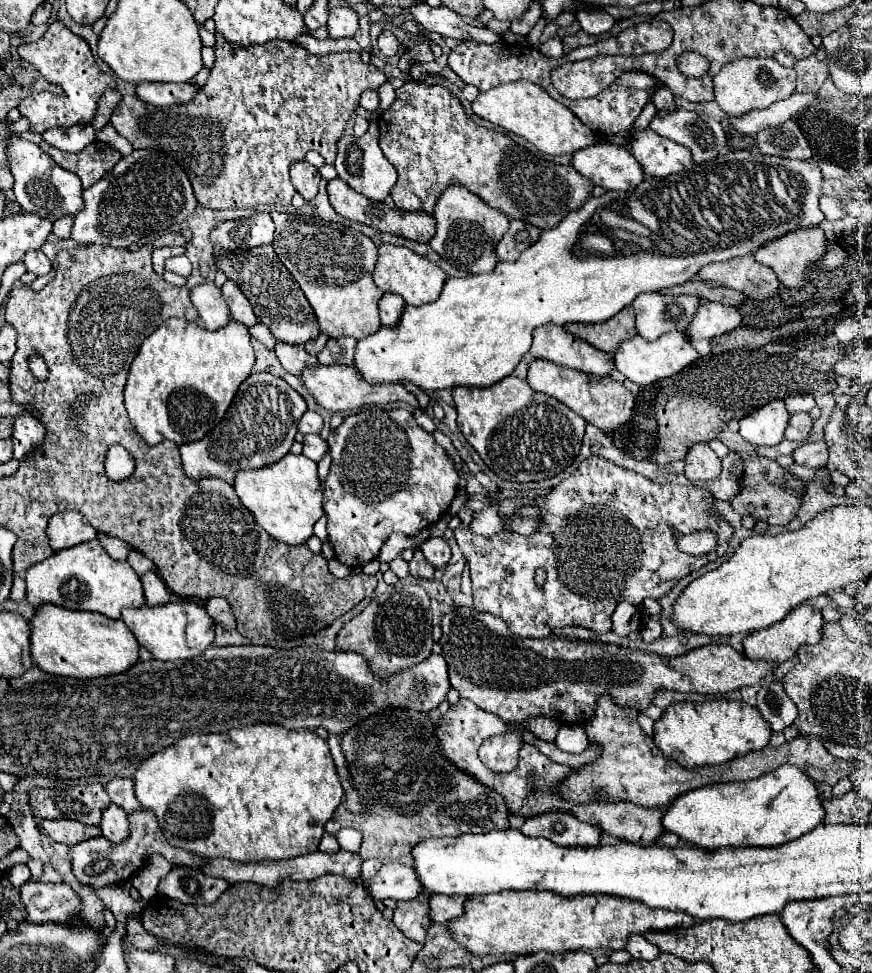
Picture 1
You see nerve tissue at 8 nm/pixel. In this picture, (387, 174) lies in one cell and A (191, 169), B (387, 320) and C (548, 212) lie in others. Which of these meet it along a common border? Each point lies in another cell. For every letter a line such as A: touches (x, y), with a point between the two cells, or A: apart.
A: touches (336, 149)
B: apart
C: touches (386, 157)

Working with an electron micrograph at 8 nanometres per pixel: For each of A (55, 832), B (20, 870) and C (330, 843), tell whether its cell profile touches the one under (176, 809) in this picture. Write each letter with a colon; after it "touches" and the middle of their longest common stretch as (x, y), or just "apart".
A: apart
B: apart
C: touches (320, 841)

